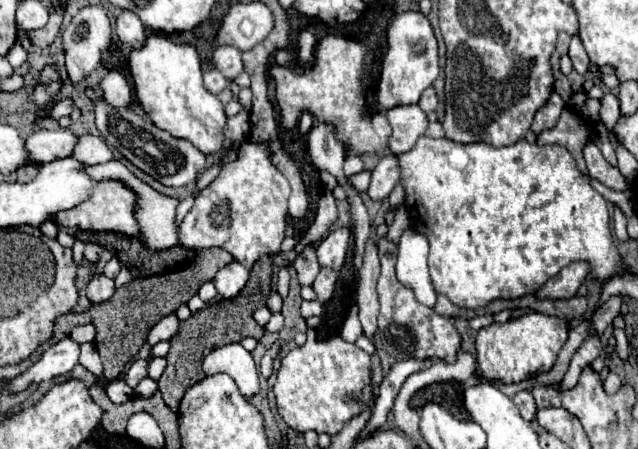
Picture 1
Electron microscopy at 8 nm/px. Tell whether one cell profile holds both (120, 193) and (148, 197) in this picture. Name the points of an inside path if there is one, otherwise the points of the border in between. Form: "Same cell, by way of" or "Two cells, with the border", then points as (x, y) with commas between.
Two cells, with the border (97, 181), (103, 181), (103, 179), (121, 180), (138, 194), (135, 217), (140, 225), (140, 239)

